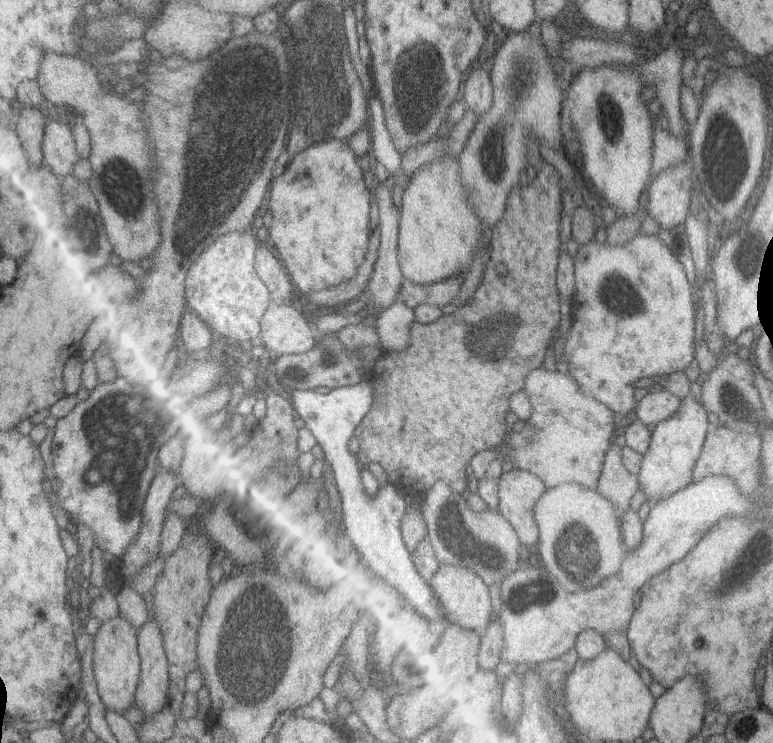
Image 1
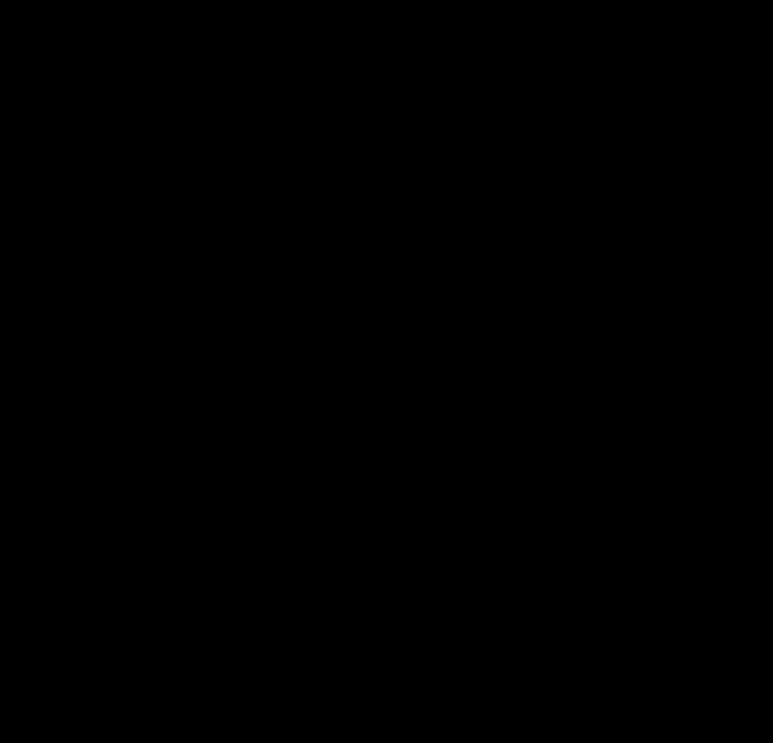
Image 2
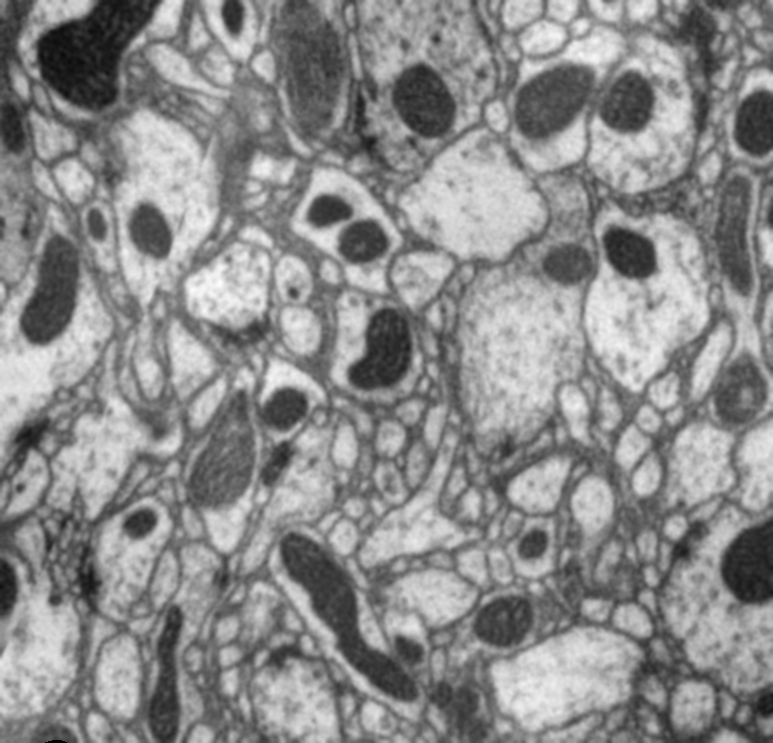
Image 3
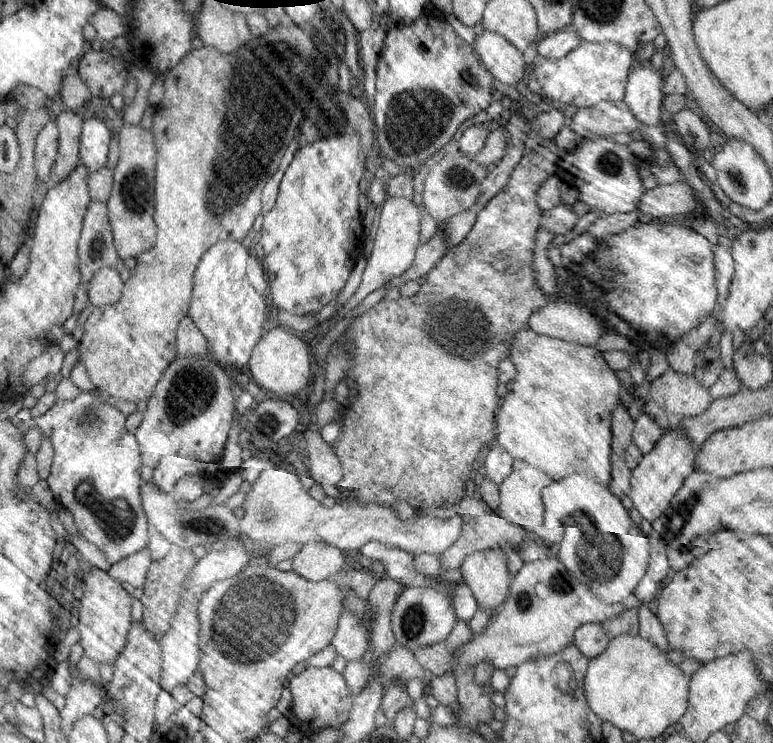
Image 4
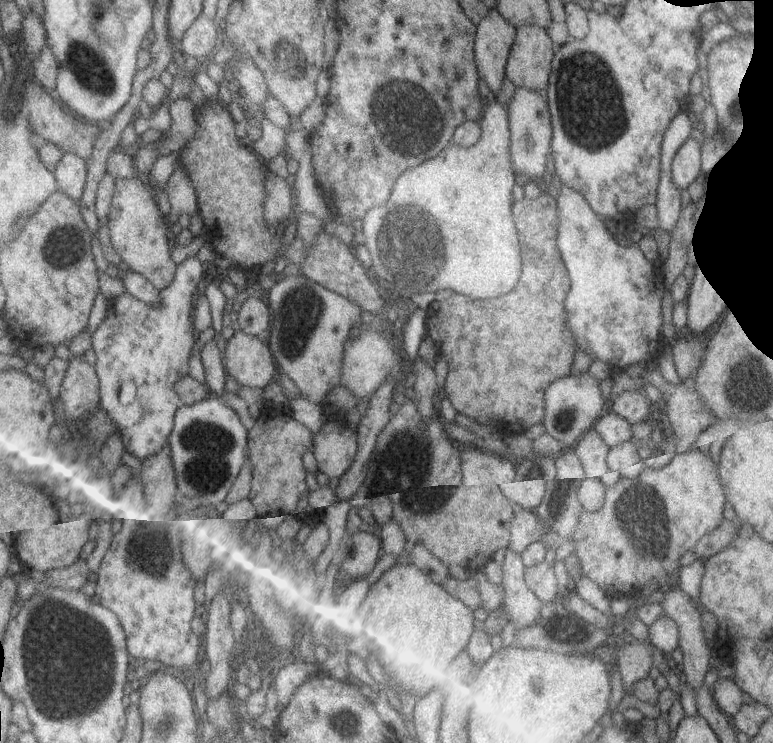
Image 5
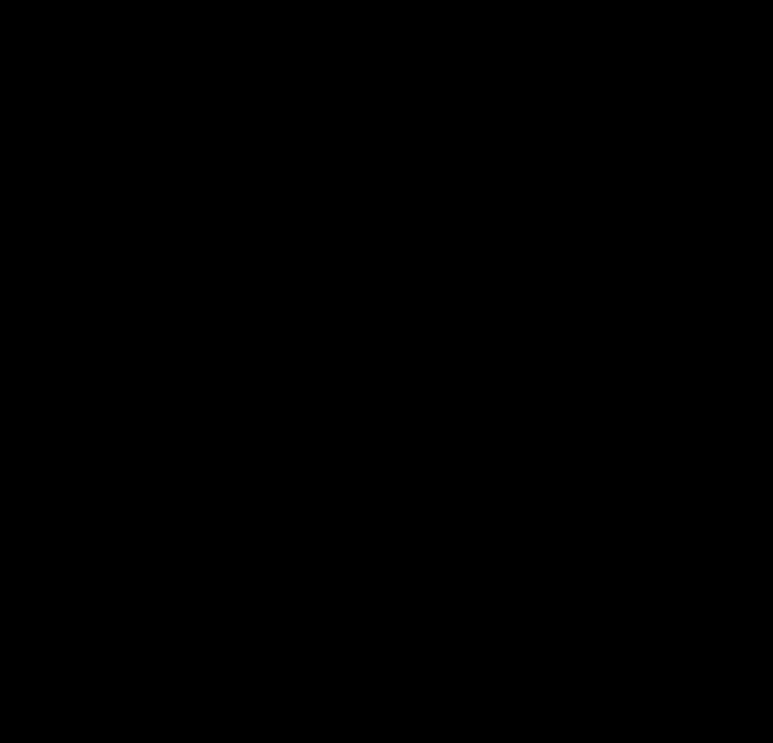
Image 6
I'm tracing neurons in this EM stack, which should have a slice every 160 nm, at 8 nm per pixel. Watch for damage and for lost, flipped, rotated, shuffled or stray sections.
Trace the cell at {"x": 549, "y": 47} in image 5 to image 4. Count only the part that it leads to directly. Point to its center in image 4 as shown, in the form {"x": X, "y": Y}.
{"x": 503, "y": 61}

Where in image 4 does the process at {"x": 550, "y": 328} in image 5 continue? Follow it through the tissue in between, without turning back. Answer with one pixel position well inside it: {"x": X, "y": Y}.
{"x": 419, "y": 398}

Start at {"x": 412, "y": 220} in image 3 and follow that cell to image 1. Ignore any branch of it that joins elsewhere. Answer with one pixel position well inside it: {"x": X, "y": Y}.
{"x": 436, "y": 224}

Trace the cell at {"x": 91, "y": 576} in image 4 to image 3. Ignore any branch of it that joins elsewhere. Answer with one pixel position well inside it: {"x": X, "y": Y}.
{"x": 119, "y": 677}

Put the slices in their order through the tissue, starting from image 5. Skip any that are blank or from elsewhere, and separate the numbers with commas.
5, 3, 1, 4

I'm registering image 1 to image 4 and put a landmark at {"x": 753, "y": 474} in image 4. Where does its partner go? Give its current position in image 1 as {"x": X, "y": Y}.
{"x": 750, "y": 470}

